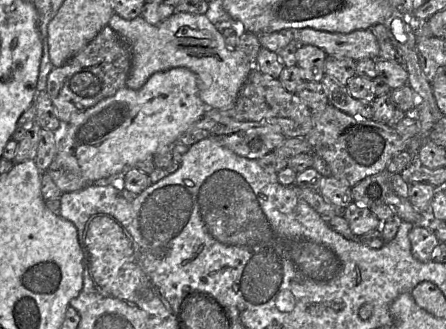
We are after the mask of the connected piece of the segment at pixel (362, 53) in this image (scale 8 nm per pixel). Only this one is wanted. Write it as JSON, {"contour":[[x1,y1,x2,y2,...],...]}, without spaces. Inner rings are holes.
{"contour":[[303,28,295,32,294,42,316,46,327,56,352,59,355,62,362,59,377,59,379,56,379,45,370,29,336,33]]}

